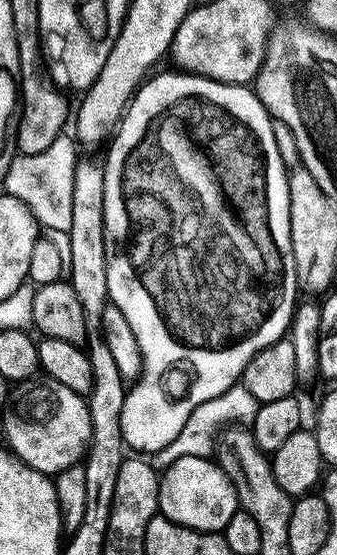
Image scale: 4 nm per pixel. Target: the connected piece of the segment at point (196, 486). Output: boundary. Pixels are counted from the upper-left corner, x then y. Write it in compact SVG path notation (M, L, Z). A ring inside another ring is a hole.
M203 454L182 457L163 468L160 480L160 510L170 521L195 531L223 532L224 526L238 509L238 488L233 476L211 463Z

